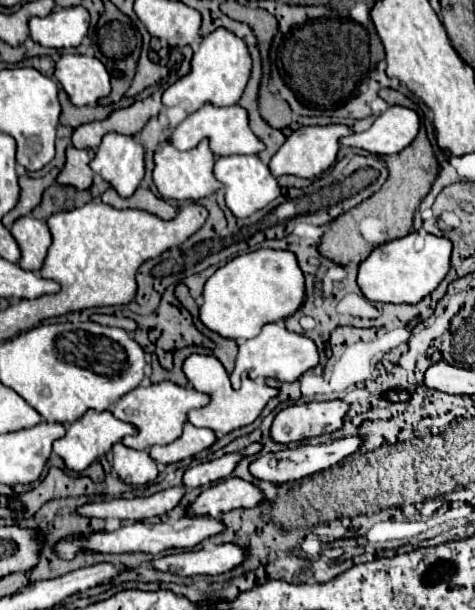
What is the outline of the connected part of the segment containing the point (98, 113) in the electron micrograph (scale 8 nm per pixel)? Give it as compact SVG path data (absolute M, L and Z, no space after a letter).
M59 91L59 99L61 99L61 125L73 127L77 129L79 125L91 123L91 121L99 121L105 119L109 115L109 107L75 107L73 103L69 103L69 97L65 95L65 91Z

